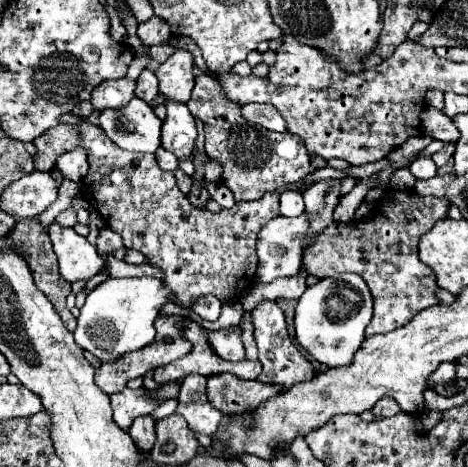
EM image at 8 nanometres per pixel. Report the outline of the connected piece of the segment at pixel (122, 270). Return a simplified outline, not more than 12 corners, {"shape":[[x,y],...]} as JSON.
{"shape":[[109,257],[113,277],[163,277],[159,269],[149,263],[127,265]]}

